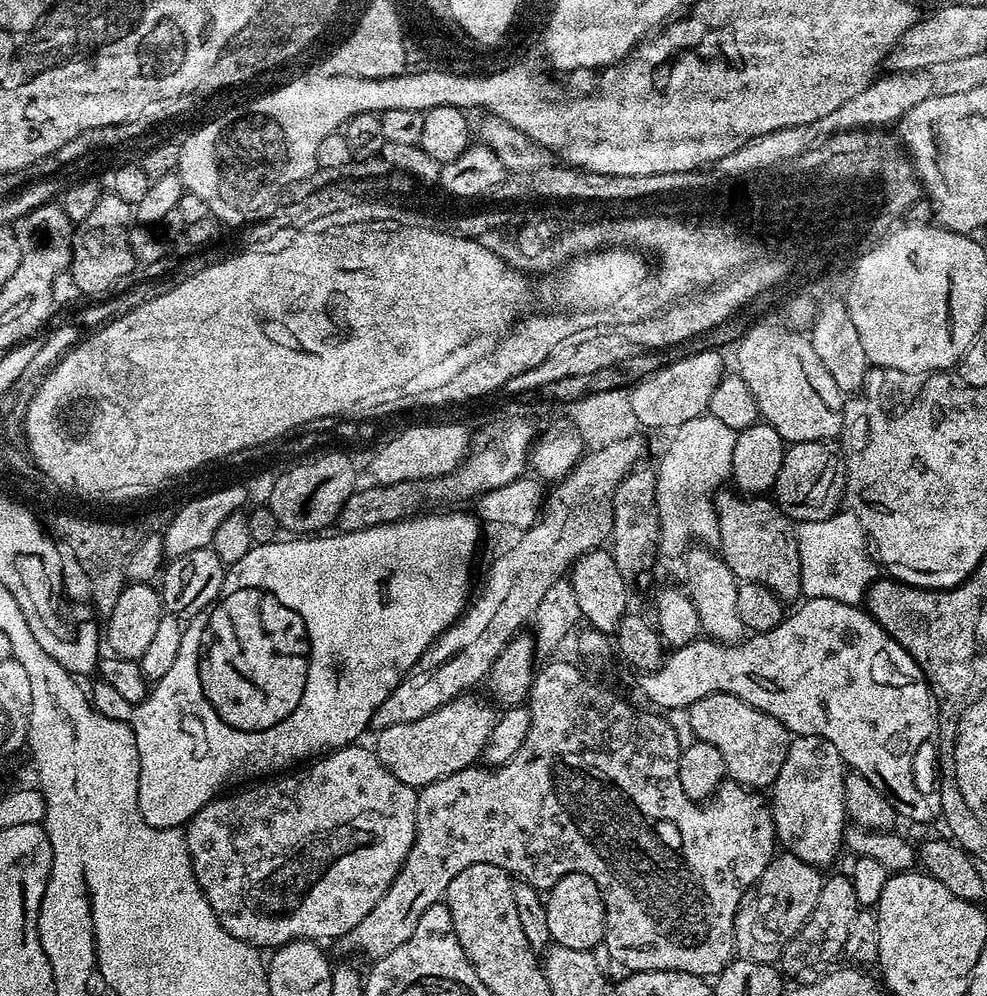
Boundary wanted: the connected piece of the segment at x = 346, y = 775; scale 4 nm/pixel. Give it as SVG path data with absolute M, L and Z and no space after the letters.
M353 742L346 748L337 748L313 759L304 766L309 768L304 768L301 772L292 772L289 776L277 775L275 778L253 783L256 784L253 788L244 788L237 796L217 795L215 800L211 800L206 807L199 808L188 821L186 839L196 881L206 902L210 902L218 922L227 932L234 934L234 938L244 940L260 950L265 950L264 948L275 950L281 944L289 944L292 940L339 941L341 936L354 930L354 926L358 926L358 922L362 922L362 918L366 918L366 914L370 914L374 906L378 906L378 898L382 898L382 894L386 894L386 890L394 882L400 867L404 864L404 859L410 854L412 843L416 841L418 792L406 782L394 778L394 774L386 770L386 766L371 747L359 748L360 746L359 743Z

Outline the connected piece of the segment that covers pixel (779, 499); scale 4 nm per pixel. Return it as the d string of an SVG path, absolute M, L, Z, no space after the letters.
M831 440L798 442L787 445L782 458L782 470L778 470L774 485L774 499L789 520L818 522L836 515L845 499L847 487L848 471L839 443Z

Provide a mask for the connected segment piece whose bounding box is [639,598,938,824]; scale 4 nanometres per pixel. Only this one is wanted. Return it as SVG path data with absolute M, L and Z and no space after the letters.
M808 598L800 606L801 608L793 616L792 613L785 615L784 620L778 626L774 626L774 630L769 632L757 632L734 644L726 644L711 638L701 638L690 642L686 646L675 649L656 671L639 677L640 688L644 691L645 698L652 703L649 705L655 706L660 710L687 708L689 705L698 702L699 699L706 698L707 695L714 695L715 692L732 693L740 698L742 702L746 702L750 706L773 716L774 719L785 725L789 733L796 736L821 736L830 742L834 742L834 746L838 750L840 757L844 759L845 765L851 771L861 772L866 778L870 778L870 782L874 786L878 786L878 790L882 790L882 794L886 794L886 798L892 800L892 805L896 807L897 817L904 819L905 816L906 819L913 820L916 824L926 823L931 818L932 812L934 816L934 804L933 801L932 804L928 801L927 794L920 789L920 784L916 781L916 772L912 769L912 763L916 760L916 751L931 736L933 739L934 733L937 731L938 700L929 688L929 683L924 677L924 671L916 665L916 659L910 655L907 648L899 644L863 607L855 604L843 604L834 598Z

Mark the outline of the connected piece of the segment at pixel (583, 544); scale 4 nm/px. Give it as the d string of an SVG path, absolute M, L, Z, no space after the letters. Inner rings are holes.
M637 434L611 442L602 449L585 451L568 475L547 493L546 507L534 526L523 529L516 545L492 564L488 581L480 597L469 603L459 620L435 640L418 658L407 676L374 710L370 725L373 733L383 728L418 722L443 704L463 696L483 681L492 663L521 631L524 623L535 617L546 590L554 586L571 569L580 556L597 551L612 535L612 500L618 485L644 457L643 435ZM520 628L520 629L519 629Z

